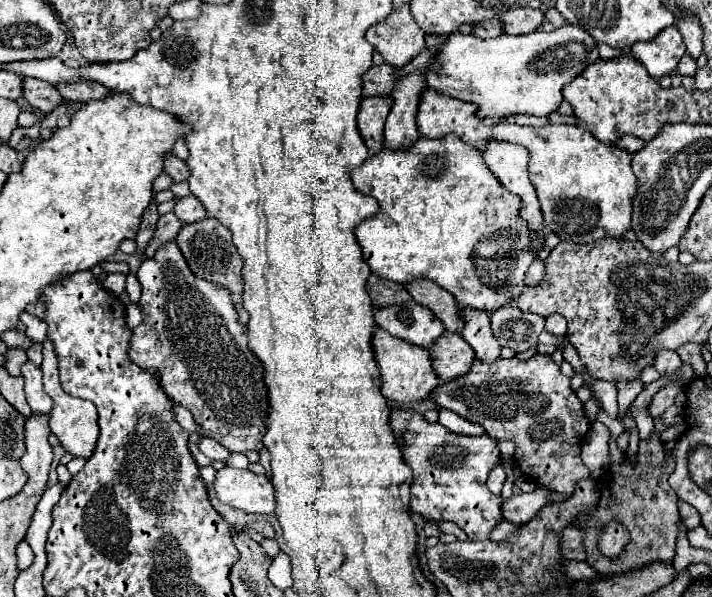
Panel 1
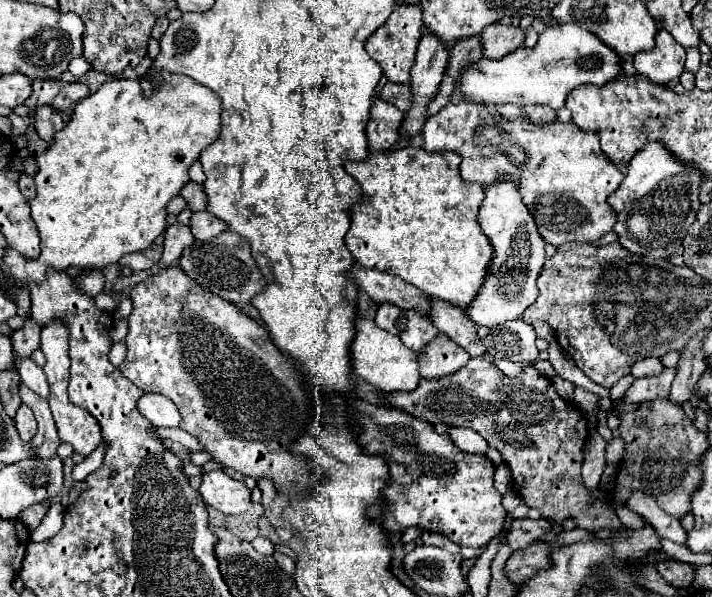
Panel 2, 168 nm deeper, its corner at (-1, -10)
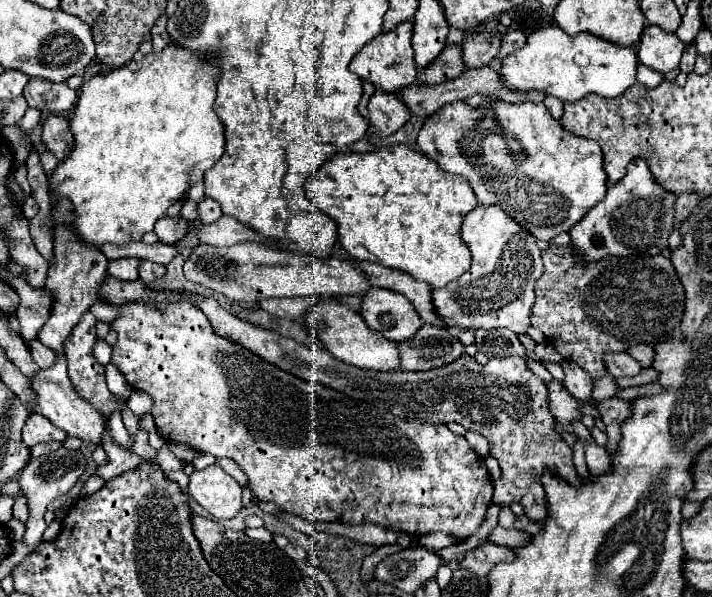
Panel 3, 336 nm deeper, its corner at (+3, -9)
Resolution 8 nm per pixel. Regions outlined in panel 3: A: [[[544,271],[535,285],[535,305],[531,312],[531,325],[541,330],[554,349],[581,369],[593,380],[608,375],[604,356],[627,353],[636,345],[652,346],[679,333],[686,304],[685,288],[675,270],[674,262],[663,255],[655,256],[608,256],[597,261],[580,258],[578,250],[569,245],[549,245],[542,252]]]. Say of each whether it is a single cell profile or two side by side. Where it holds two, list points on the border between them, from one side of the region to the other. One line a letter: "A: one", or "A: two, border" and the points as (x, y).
A: one

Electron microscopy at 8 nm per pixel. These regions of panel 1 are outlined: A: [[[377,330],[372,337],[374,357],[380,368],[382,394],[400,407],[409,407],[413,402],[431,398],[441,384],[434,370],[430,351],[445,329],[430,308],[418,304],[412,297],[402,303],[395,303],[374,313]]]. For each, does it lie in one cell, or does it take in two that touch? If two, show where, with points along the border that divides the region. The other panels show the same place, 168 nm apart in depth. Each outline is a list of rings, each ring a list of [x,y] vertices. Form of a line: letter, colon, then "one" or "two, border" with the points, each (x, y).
A: two, border (377, 328), (379, 327), (392, 335), (428, 349)

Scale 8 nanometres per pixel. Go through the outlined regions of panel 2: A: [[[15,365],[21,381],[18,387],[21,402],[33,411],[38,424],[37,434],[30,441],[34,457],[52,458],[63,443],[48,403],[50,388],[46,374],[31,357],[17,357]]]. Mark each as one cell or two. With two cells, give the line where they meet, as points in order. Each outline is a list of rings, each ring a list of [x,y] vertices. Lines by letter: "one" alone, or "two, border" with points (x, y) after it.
A: two, border (21, 382), (39, 396), (47, 399)

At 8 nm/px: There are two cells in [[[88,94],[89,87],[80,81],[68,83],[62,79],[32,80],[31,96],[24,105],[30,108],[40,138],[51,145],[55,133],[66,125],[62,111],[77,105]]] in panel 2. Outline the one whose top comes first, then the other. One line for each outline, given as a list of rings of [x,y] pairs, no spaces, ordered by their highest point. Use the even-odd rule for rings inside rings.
[[[62,79],[32,80],[31,96],[24,105],[30,108],[31,113],[40,106],[51,106],[60,112],[77,105],[83,100],[90,89],[80,81],[68,83]]]
[[[40,106],[32,112],[35,121],[35,130],[48,145],[52,144],[56,132],[64,128],[66,122],[62,112],[51,106]]]

